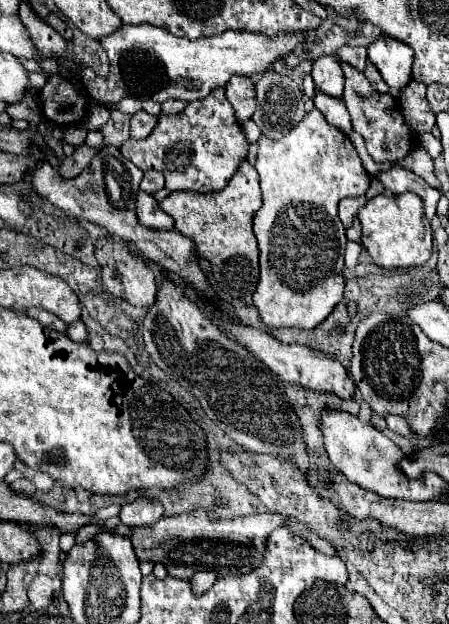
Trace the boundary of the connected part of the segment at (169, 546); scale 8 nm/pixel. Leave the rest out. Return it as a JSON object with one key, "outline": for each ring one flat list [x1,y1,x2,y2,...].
{"outline":[[196,509,190,515,174,515,174,517,162,517,154,525,142,525,142,527,126,527,124,523,118,523,112,533,128,537,132,541,132,547,136,551,136,557,140,561,152,561,162,563,168,569,170,577,178,579,190,579,198,571,212,571,218,577,228,575,240,575,254,571,260,561,264,559,264,547,268,541,268,535,288,525,290,531,298,535,308,535,310,529,284,515,276,513,258,513,250,517,236,517,236,519,218,519,210,521,208,513,204,509]]}

